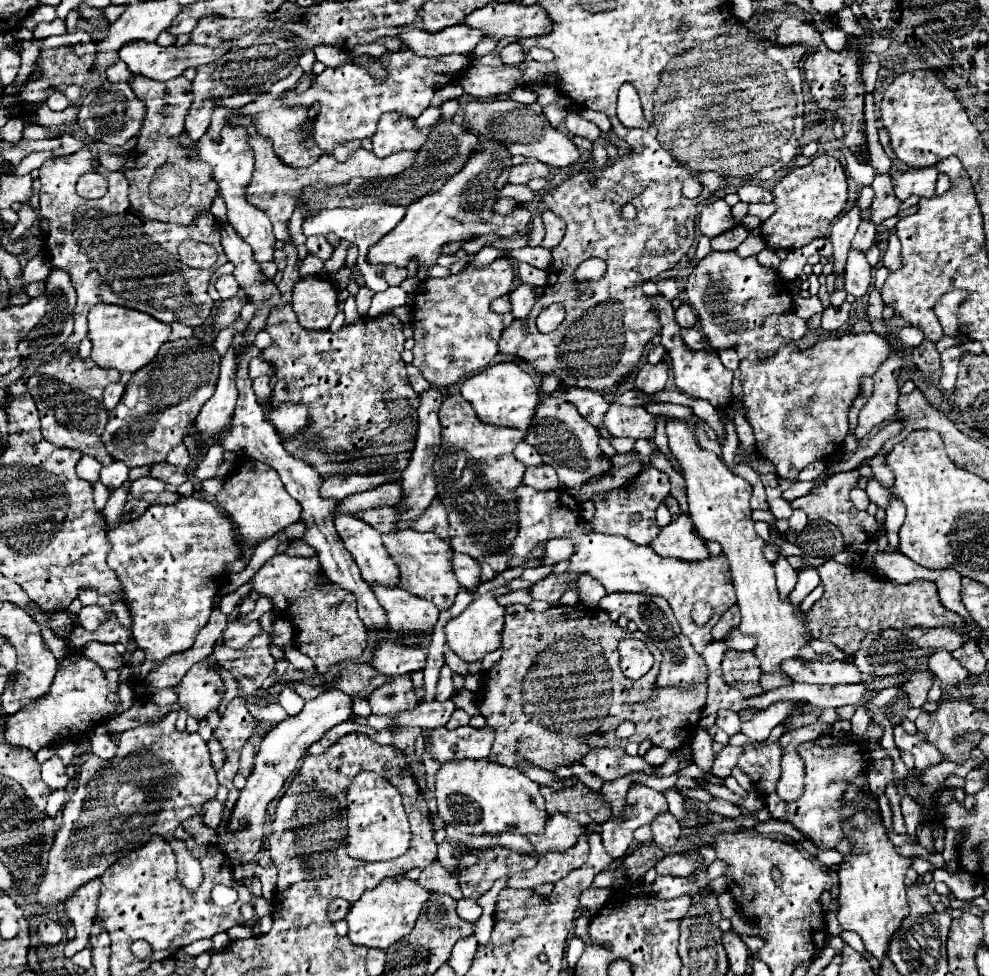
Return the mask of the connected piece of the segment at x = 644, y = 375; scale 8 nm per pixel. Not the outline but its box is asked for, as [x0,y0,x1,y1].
[636,362,668,394]

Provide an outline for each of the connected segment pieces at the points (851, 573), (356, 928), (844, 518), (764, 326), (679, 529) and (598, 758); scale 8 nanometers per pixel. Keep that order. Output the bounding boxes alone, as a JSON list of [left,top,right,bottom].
[[798,560,966,654],[346,874,428,950],[790,470,878,552],[686,252,806,360],[650,514,710,562],[582,748,652,782]]

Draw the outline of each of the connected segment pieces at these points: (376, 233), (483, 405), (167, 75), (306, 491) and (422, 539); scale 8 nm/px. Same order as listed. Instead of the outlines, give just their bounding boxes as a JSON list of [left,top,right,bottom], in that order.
[[302,204,406,292],[460,362,538,430],[120,40,228,80],[224,332,388,630],[382,530,460,610]]

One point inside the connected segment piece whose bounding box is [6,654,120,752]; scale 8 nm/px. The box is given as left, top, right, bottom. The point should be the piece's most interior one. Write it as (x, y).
(81, 695)

